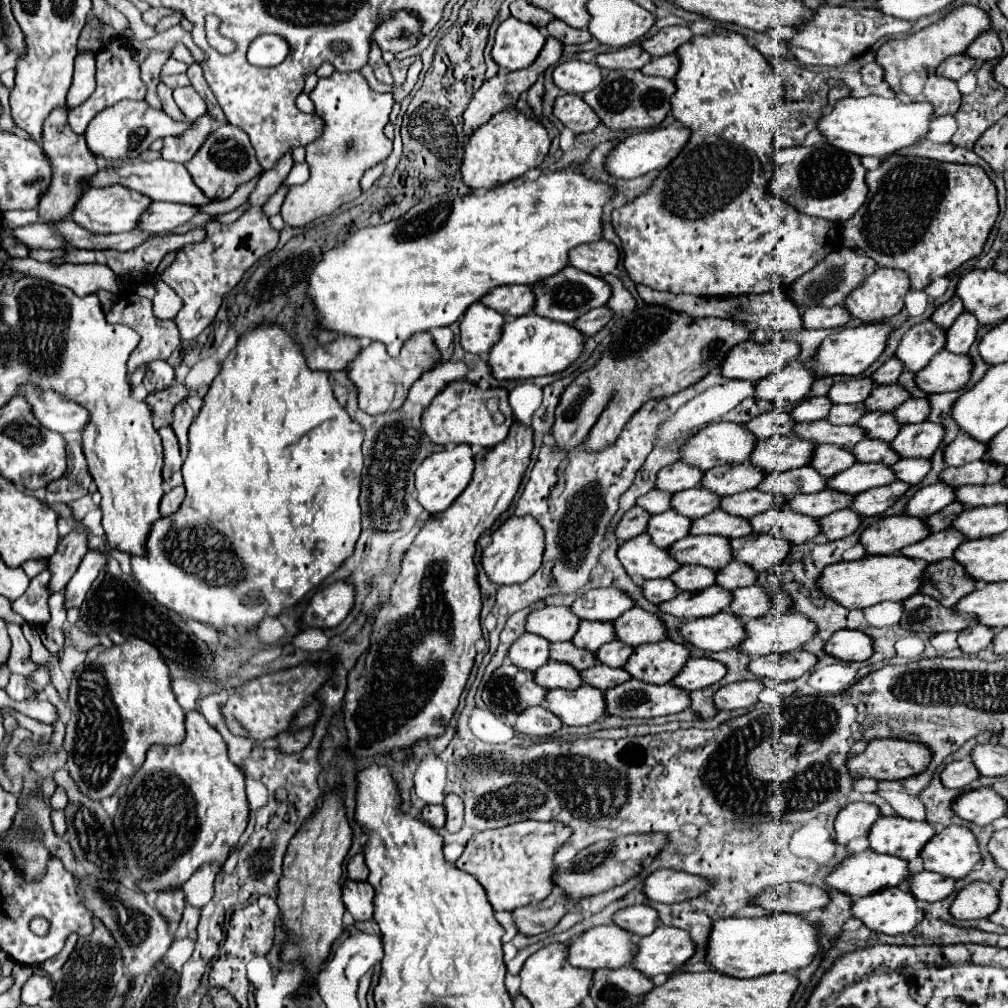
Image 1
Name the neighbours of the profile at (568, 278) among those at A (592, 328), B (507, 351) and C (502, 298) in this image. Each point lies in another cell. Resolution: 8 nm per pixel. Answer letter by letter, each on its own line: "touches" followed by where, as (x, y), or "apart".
A: touches (588, 311)
B: touches (552, 319)
C: touches (535, 297)

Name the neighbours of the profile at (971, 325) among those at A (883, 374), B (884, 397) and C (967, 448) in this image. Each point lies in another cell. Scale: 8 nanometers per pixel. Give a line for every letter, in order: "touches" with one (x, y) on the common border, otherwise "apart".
A: apart
B: apart
C: apart

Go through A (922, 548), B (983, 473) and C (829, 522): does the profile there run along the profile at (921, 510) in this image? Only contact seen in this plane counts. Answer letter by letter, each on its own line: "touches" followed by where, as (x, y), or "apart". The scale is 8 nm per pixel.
A: apart
B: touches (947, 483)
C: apart

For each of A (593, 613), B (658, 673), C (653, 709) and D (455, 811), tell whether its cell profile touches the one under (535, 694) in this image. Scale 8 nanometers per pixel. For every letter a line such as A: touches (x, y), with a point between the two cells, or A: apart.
A: apart
B: apart
C: apart
D: apart

